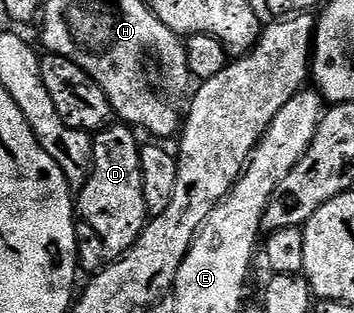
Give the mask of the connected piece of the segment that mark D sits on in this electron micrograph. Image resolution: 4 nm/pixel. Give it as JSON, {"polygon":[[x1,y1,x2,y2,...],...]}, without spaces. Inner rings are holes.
{"polygon":[[112,122,105,128,99,129,94,133,91,145,93,146,93,158,91,159,91,173,89,178,85,182,85,186,80,192,77,193,77,231,79,234,79,262,82,271,87,274,94,274,101,271,103,268,108,268,110,264,117,263,130,248,139,241,139,235,147,227,147,221,149,219,147,215,147,207,145,206,145,190,143,189,143,183,141,182,141,154,139,153,141,147,141,140,138,140,136,129,122,123]]}

